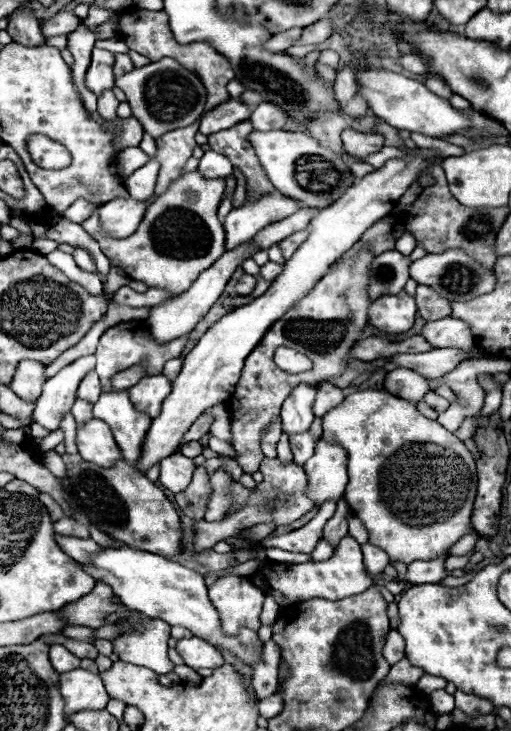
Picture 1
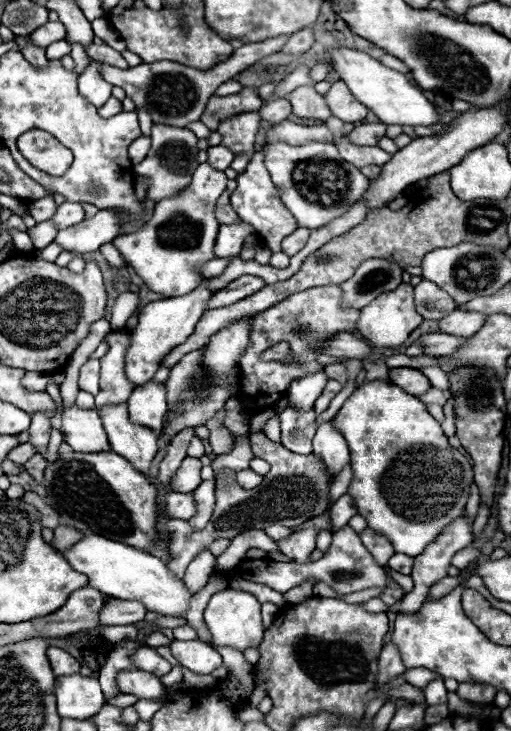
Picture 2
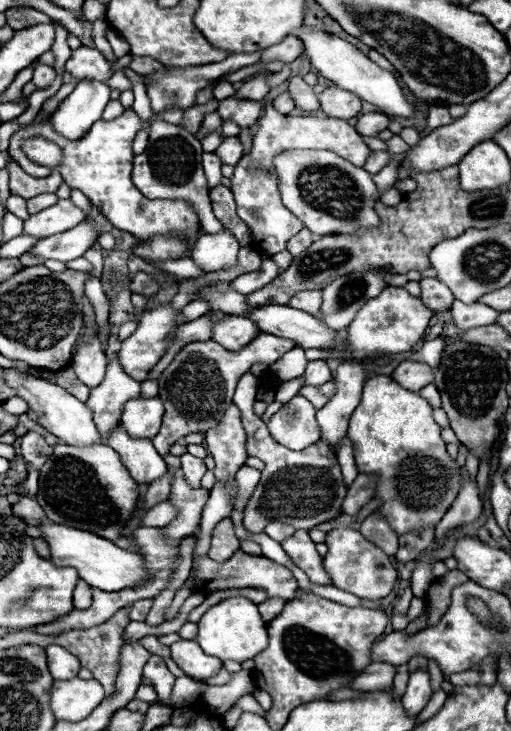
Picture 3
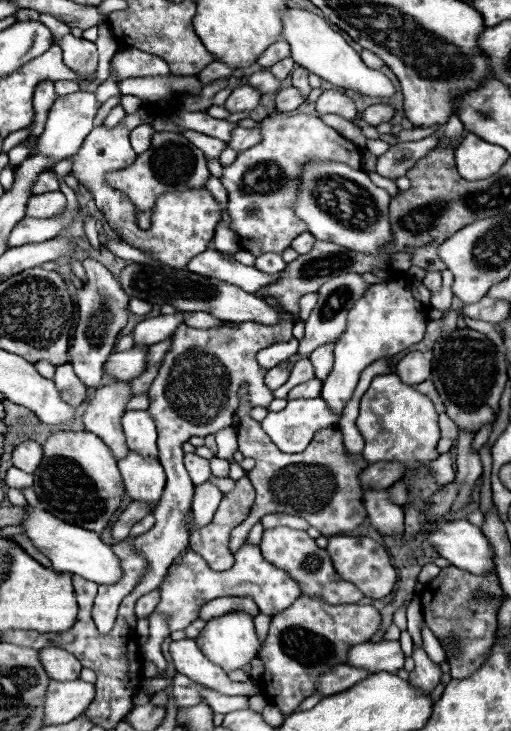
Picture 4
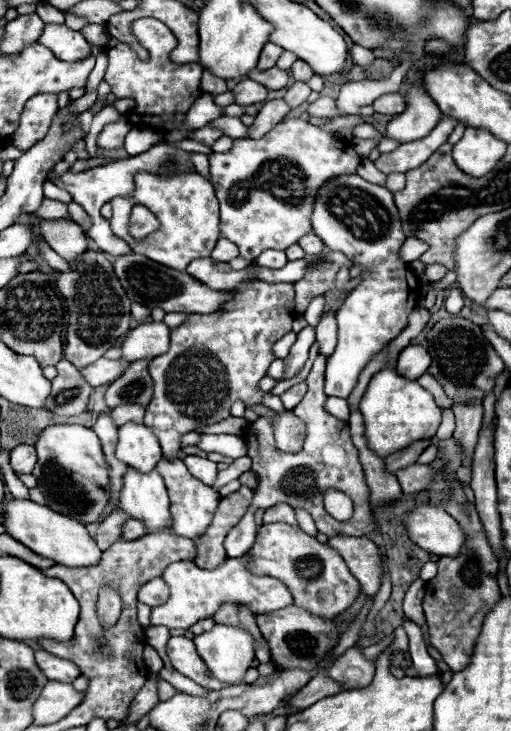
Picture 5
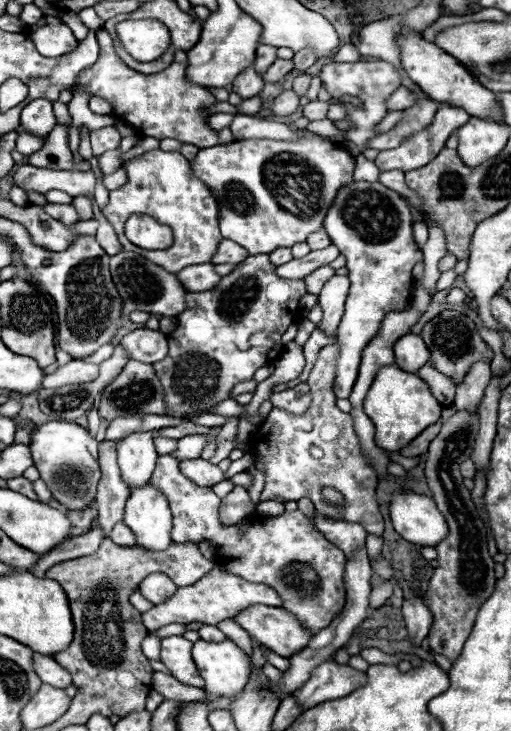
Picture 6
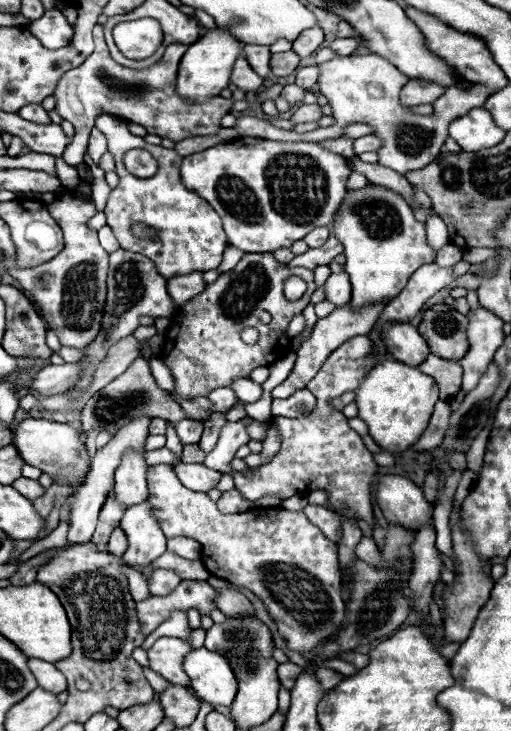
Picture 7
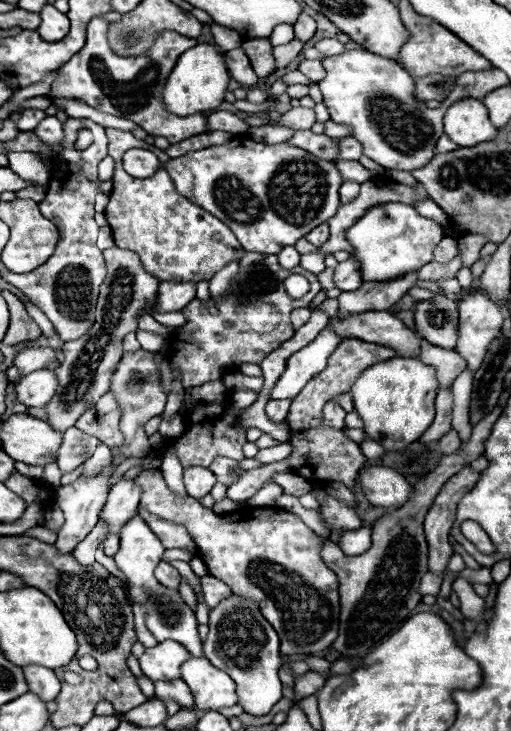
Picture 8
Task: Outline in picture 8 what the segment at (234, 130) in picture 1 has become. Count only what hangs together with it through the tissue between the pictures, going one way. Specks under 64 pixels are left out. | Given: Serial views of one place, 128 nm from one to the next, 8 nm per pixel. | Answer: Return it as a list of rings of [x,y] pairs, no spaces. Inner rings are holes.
[[[234,48],[234,50],[226,52],[226,66],[230,70],[230,76],[236,82],[240,82],[244,86],[254,86],[258,82],[258,76],[254,74],[250,60],[242,48]]]

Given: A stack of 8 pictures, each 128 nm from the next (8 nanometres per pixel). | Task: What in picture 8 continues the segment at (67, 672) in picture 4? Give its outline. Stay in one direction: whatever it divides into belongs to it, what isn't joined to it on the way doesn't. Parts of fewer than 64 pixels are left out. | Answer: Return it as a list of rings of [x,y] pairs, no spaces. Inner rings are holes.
[[[30,664],[30,666],[24,666],[24,676],[30,692],[36,694],[38,698],[44,698],[44,702],[52,702],[60,694],[60,680],[50,668]]]

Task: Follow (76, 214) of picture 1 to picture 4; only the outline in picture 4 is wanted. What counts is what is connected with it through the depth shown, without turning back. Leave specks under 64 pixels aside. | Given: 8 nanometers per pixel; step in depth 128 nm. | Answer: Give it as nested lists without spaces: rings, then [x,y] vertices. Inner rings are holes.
[[[60,177],[58,179],[60,192],[66,196],[66,210],[56,218],[22,218],[8,236],[8,248],[32,244],[32,242],[46,242],[58,236],[58,232],[66,228],[74,220],[74,216],[80,212],[74,190],[68,188],[63,179]]]

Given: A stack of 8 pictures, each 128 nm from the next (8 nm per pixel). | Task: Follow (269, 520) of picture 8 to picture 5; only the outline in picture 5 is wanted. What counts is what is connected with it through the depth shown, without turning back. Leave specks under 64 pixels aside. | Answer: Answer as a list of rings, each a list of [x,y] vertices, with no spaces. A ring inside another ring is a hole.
[[[162,458],[156,464],[156,470],[162,474],[164,484],[168,488],[168,494],[170,494],[170,502],[172,502],[170,512],[172,512],[172,530],[174,530],[174,534],[178,534],[182,538],[190,538],[190,540],[204,534],[204,530],[208,530],[208,522],[212,522],[212,514],[214,514],[216,506],[220,504],[222,496],[216,490],[212,490],[210,486],[192,478],[180,458],[176,458],[176,460]],[[286,522],[264,524],[258,530],[256,542],[248,550],[248,554],[248,572],[278,578],[292,592],[294,606],[304,606],[310,614],[336,618],[340,612],[354,604],[360,592],[360,584],[350,574],[340,554],[332,550],[328,544],[322,544],[314,536],[306,534],[298,526],[290,526]]]

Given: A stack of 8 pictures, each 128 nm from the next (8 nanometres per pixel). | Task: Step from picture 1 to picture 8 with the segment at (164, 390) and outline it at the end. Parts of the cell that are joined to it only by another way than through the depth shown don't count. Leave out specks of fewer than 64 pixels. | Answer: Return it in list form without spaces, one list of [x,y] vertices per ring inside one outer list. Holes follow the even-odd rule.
[[[130,480],[130,482],[116,482],[108,494],[108,502],[102,508],[100,518],[108,522],[110,534],[118,534],[120,526],[136,514],[140,504],[140,488]]]

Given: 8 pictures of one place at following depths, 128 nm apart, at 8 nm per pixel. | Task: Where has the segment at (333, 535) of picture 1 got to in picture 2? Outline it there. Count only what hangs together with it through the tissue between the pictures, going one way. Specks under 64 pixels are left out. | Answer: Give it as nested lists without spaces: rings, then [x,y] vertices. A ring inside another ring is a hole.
[[[344,494],[342,498],[338,498],[332,508],[330,508],[330,516],[332,516],[332,532],[346,526],[346,522],[356,514],[356,504],[352,502],[350,494]]]

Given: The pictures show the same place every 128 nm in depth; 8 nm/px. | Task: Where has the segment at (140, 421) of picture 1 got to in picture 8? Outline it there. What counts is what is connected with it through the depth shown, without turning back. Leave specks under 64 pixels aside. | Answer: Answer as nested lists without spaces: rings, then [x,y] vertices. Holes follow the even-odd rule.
[[[134,516],[120,532],[120,550],[114,554],[116,566],[122,570],[128,582],[128,596],[134,604],[144,606],[146,610],[146,626],[152,632],[152,636],[162,642],[162,640],[176,640],[180,642],[190,656],[196,658],[196,654],[202,654],[202,642],[198,636],[198,620],[190,606],[182,600],[178,590],[160,586],[160,582],[154,578],[154,568],[162,560],[164,554],[162,542],[154,536],[154,532],[144,524],[142,518]]]

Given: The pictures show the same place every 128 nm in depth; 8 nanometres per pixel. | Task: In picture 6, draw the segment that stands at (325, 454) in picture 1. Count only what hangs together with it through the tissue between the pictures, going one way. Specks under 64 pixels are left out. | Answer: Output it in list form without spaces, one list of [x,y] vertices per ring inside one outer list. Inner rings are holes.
[[[350,182],[348,186],[340,188],[326,214],[324,230],[328,232],[332,244],[338,246],[340,254],[346,256],[346,268],[348,268],[348,278],[350,278],[350,294],[346,298],[346,310],[336,330],[338,344],[340,344],[340,356],[338,356],[338,366],[336,366],[336,396],[348,398],[356,382],[356,376],[358,376],[358,366],[360,366],[364,346],[380,330],[382,318],[388,312],[400,310],[406,304],[410,296],[410,288],[412,288],[410,270],[414,268],[414,264],[424,260],[424,254],[414,242],[412,214],[410,214],[406,200],[398,192],[382,186],[380,182]]]

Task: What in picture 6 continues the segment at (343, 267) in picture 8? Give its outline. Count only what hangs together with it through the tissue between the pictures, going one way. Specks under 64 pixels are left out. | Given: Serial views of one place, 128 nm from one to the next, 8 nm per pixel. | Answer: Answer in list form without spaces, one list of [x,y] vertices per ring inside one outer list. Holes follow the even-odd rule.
[[[332,276],[324,284],[324,290],[318,296],[318,304],[324,310],[320,328],[326,330],[328,334],[332,334],[332,330],[336,332],[336,328],[340,324],[340,318],[344,314],[344,302],[348,296],[348,286],[350,286],[348,276]]]

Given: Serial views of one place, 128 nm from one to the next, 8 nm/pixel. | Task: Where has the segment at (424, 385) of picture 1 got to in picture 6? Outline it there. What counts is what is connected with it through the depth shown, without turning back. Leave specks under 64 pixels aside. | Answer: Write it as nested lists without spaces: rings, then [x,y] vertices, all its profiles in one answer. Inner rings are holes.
[[[408,332],[404,338],[400,338],[400,342],[396,342],[394,354],[396,354],[398,368],[402,368],[406,372],[416,372],[430,358],[430,350],[426,348],[424,340],[412,332]]]

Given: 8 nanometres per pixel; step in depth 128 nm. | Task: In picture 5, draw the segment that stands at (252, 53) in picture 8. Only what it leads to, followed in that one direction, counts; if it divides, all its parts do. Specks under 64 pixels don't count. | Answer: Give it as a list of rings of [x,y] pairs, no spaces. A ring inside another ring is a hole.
[[[268,42],[268,44],[262,48],[260,62],[258,62],[256,70],[268,70],[268,66],[274,66],[274,64],[276,64],[276,60],[280,58],[280,54],[282,54],[282,48],[276,46],[276,44],[272,44],[272,42]]]

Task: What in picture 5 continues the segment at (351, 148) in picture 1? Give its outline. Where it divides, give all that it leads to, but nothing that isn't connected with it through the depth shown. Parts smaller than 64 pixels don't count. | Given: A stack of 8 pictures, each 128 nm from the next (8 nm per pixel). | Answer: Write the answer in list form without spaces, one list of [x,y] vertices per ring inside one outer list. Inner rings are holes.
[[[392,92],[392,94],[384,94],[380,98],[374,100],[374,110],[378,114],[400,114],[400,110],[406,108],[404,96],[400,92]]]

